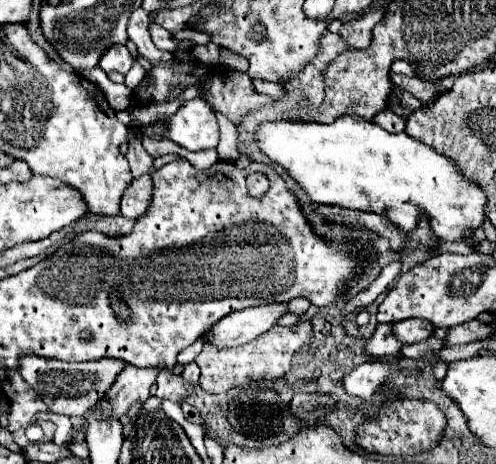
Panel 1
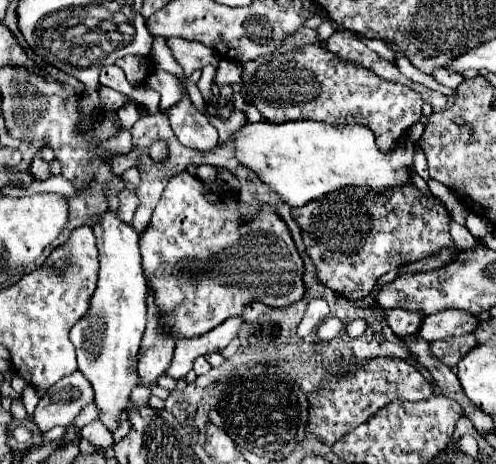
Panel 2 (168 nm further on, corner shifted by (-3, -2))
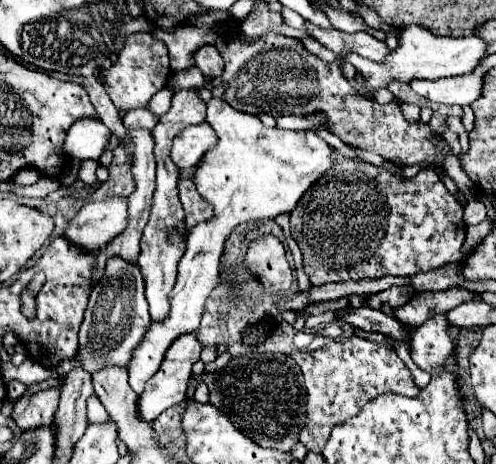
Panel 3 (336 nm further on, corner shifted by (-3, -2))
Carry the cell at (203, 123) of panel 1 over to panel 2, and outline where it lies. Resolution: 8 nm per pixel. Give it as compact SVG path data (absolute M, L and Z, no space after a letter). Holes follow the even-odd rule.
M189 98L167 110L177 140L197 152L209 152L217 146L217 128L203 116Z

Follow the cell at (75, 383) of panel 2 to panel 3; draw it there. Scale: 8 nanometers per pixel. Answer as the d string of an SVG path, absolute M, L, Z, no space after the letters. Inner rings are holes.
M47 388L43 392L21 396L19 400L15 400L11 418L23 430L49 426L53 422L57 404L59 404L59 388Z

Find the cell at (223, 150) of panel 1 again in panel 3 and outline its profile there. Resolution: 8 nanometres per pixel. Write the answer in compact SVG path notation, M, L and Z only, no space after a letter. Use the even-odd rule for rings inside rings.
M205 44L201 48L197 48L193 52L193 60L195 60L195 66L207 76L207 78L219 78L223 74L223 58L219 54L219 50L213 46L213 44Z

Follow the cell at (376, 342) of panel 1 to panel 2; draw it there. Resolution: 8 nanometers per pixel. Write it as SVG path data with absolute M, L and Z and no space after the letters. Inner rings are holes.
M379 308L379 312L383 314L383 318L387 320L389 328L391 328L397 336L415 334L415 330L419 330L419 322L421 322L423 316L425 316L425 314L415 314L415 312L399 310L399 308L391 308L391 310Z

